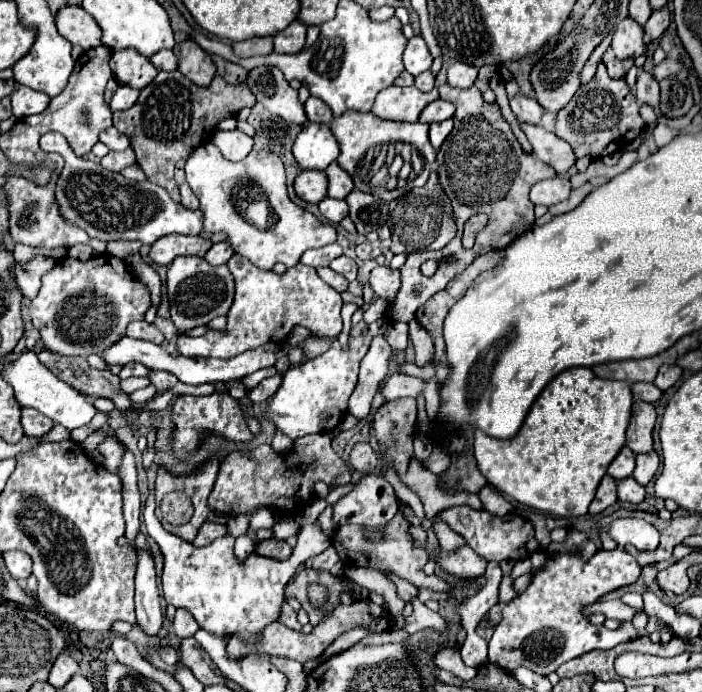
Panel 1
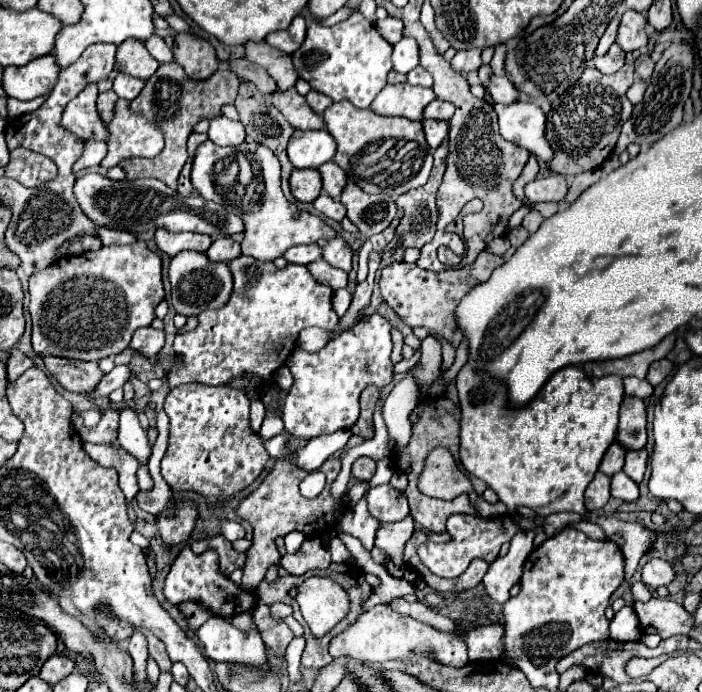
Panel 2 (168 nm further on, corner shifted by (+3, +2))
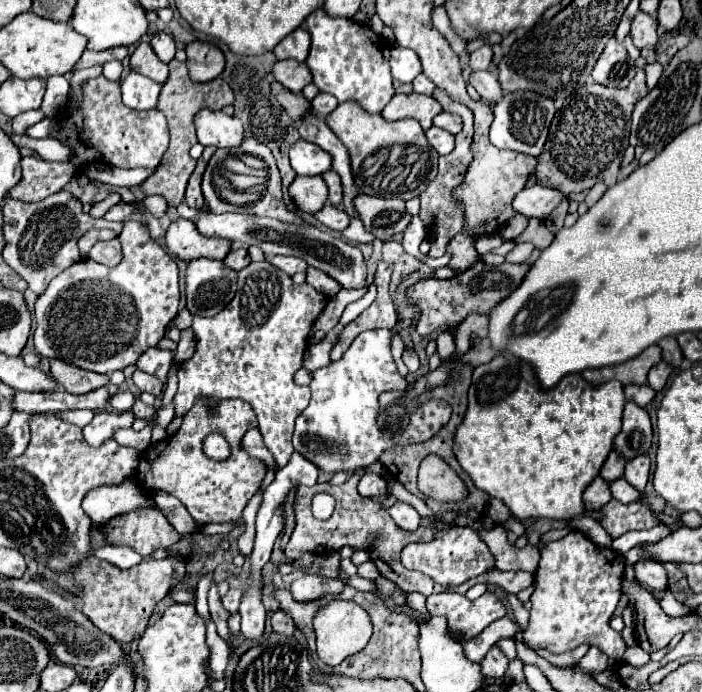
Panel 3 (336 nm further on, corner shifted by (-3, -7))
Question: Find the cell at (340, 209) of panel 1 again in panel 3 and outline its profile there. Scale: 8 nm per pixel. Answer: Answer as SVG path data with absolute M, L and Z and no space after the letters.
M330 202L324 204L324 208L316 214L316 220L320 220L322 224L326 224L332 230L346 230L350 224L350 216L340 208L340 206L332 206Z

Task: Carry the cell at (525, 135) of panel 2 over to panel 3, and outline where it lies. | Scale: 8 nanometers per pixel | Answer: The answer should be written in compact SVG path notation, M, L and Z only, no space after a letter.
M536 92L506 94L494 106L494 122L490 126L490 142L496 148L508 148L508 150L530 154L530 156L538 158L542 154L552 118L554 118L554 102L550 98L538 96Z

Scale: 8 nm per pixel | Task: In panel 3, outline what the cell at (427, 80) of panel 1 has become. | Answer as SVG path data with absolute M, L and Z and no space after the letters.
M418 74L412 84L414 84L414 92L416 92L416 94L430 94L430 96L432 96L432 92L436 90L434 82L430 82L424 74Z

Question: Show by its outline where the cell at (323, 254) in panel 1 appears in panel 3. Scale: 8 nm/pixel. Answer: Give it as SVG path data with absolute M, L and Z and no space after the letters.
M268 256L268 260L272 264L276 264L280 270L284 270L288 276L308 270L308 262L298 256Z

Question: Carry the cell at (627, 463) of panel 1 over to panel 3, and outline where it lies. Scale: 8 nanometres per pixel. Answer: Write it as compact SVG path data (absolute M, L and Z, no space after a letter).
M612 450L610 456L608 456L608 460L604 462L604 466L600 470L600 476L604 480L608 480L608 482L614 482L614 480L618 480L618 478L624 476L624 466L626 466L626 460L616 450Z

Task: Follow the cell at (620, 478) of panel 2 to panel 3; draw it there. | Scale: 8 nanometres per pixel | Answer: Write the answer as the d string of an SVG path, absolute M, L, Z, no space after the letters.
M624 478L622 480L614 480L610 484L610 492L612 492L612 498L622 502L622 504L628 504L628 502L638 502L642 498L642 492L638 492L634 486L630 486Z

